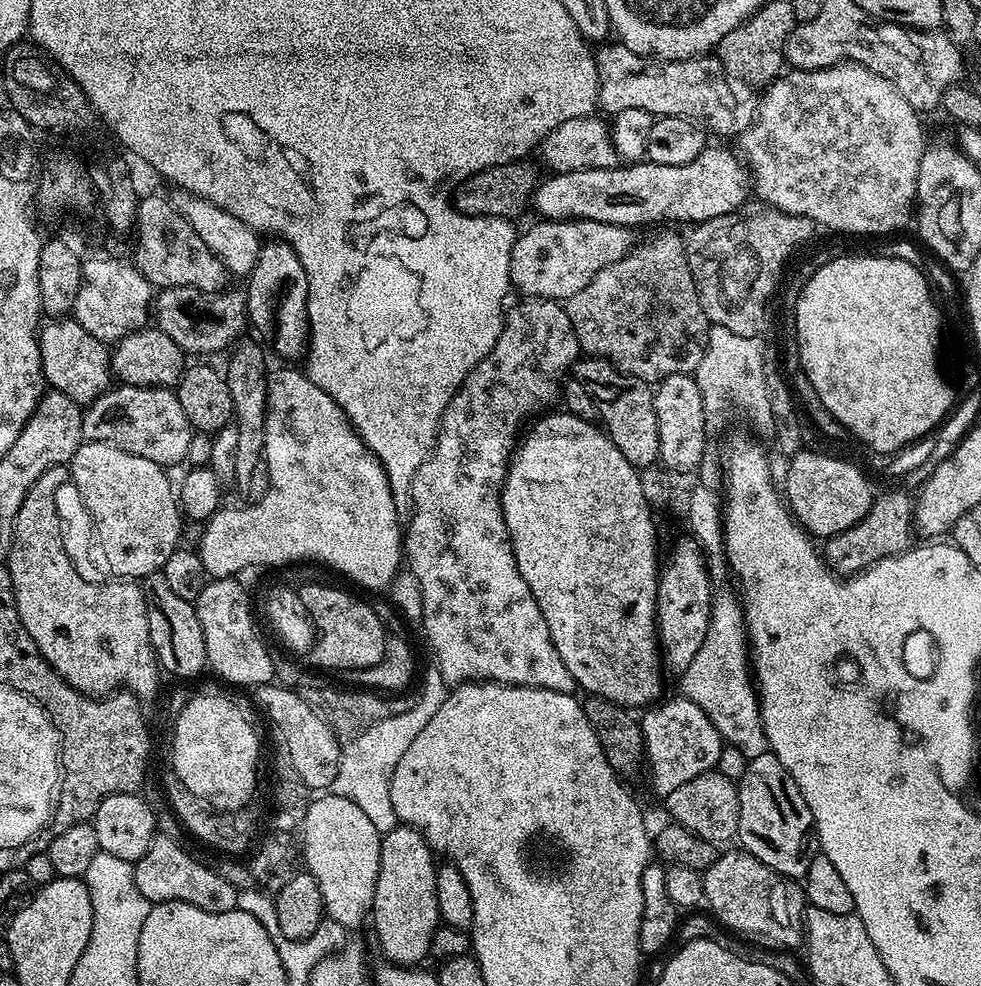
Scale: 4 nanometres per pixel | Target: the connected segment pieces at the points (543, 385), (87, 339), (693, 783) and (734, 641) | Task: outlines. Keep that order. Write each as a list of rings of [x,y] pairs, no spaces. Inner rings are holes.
[[[524,298],[507,309],[504,318],[504,329],[498,334],[498,342],[494,342],[494,350],[486,354],[478,362],[478,366],[464,379],[456,399],[450,401],[446,410],[440,415],[440,430],[436,434],[436,443],[433,444],[427,458],[418,466],[412,479],[412,494],[410,509],[412,508],[412,521],[407,521],[406,531],[402,536],[404,556],[406,557],[407,571],[414,574],[420,583],[420,605],[422,606],[422,625],[424,636],[428,639],[428,648],[432,651],[434,667],[442,674],[444,683],[449,686],[459,686],[465,682],[495,682],[497,684],[514,684],[517,688],[545,688],[555,692],[569,694],[577,691],[576,679],[566,670],[566,662],[558,658],[558,650],[550,638],[550,626],[546,626],[546,618],[542,618],[542,610],[538,610],[538,602],[534,602],[534,594],[530,594],[530,586],[526,586],[526,578],[518,574],[518,562],[512,553],[512,544],[508,541],[506,522],[500,505],[500,487],[504,484],[504,476],[508,473],[510,463],[510,450],[515,449],[518,437],[521,435],[520,423],[531,421],[537,414],[551,409],[561,395],[562,377],[566,370],[571,369],[581,355],[578,338],[566,334],[566,308],[563,303],[555,300],[542,300],[539,298]]]
[[[74,318],[47,321],[39,331],[38,342],[44,379],[53,391],[66,394],[72,401],[86,406],[111,387],[109,347],[83,330]]]
[[[713,770],[704,774],[698,774],[698,778],[690,778],[690,782],[678,786],[669,796],[663,797],[662,804],[668,807],[668,812],[675,823],[680,824],[688,832],[693,832],[698,838],[708,840],[711,844],[723,845],[723,840],[728,840],[737,835],[738,818],[740,817],[740,793],[735,779],[723,776],[720,770]]]
[[[724,592],[712,601],[712,617],[698,654],[679,677],[683,699],[694,702],[708,715],[725,745],[737,748],[744,758],[761,756],[769,751],[768,739],[760,717],[758,688],[750,667],[748,629],[744,622],[744,605]]]

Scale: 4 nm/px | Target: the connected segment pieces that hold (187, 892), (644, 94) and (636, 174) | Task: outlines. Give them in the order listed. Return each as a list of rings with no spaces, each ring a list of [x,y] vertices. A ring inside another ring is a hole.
[[[163,834],[157,835],[146,854],[134,861],[134,882],[138,890],[142,890],[142,898],[146,898],[151,905],[186,902],[207,912],[237,911],[237,885],[232,885],[222,873],[207,868],[198,857],[191,856],[178,841]]]
[[[608,42],[597,47],[594,55],[598,84],[596,102],[601,113],[615,114],[641,108],[656,118],[677,116],[691,120],[709,133],[732,137],[743,132],[757,115],[755,103],[740,100],[736,104],[736,96],[732,93],[733,81],[716,54],[685,60],[657,60],[634,54],[634,50],[619,42]]]
[[[705,146],[704,149],[696,155],[693,160],[685,164],[653,164],[651,162],[624,162],[615,168],[583,168],[582,170],[574,170],[573,172],[557,172],[549,175],[549,180],[541,179],[536,185],[536,191],[532,194],[530,201],[531,207],[536,207],[537,217],[546,220],[593,220],[594,222],[602,222],[603,224],[617,224],[629,230],[636,230],[639,224],[656,224],[659,220],[685,220],[688,226],[701,224],[704,220],[710,218],[718,218],[722,214],[730,214],[736,209],[745,207],[744,200],[750,196],[750,173],[742,163],[741,157],[735,151],[732,152],[728,148],[712,148]]]

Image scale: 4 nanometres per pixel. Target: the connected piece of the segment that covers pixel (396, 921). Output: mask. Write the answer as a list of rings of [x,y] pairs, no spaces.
[[[397,826],[383,833],[370,925],[389,964],[408,966],[416,962],[412,960],[429,959],[428,942],[438,926],[437,865],[432,859],[434,853],[418,829]]]

